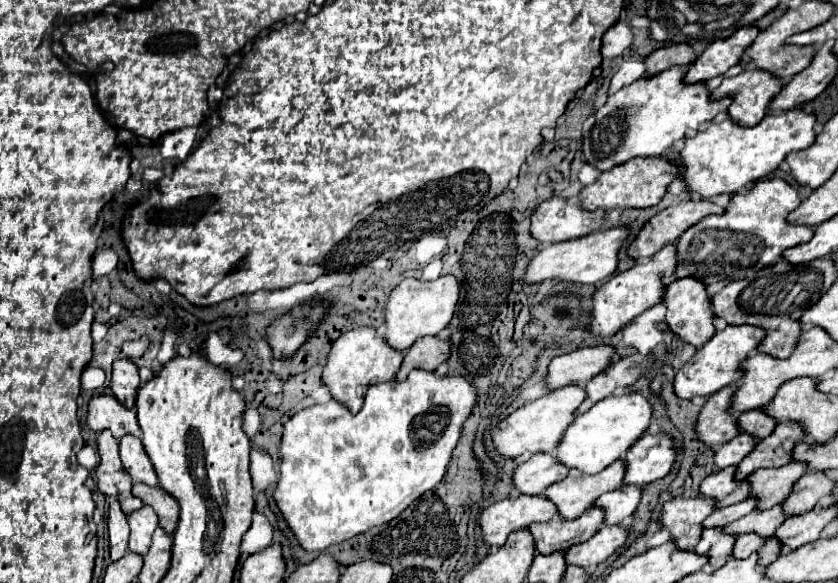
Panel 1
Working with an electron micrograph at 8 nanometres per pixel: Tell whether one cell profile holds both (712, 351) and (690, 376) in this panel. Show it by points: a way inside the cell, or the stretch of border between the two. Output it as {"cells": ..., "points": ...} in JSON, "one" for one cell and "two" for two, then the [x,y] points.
{"cells":"one","points":[[694,367]]}

